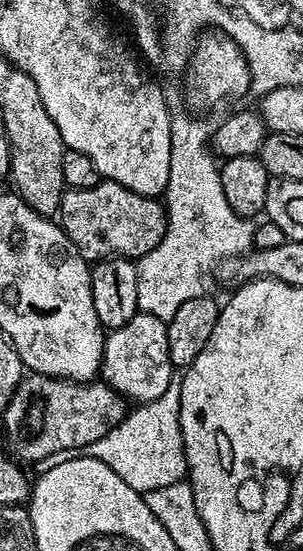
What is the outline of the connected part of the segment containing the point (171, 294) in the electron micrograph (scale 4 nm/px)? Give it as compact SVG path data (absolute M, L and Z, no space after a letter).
M215 107L212 108L208 113L209 116L203 117L201 119L193 119L185 113L174 112L171 117L170 127L171 127L171 150L169 151L169 183L167 184L167 192L165 194L165 208L167 210L167 229L164 231L163 238L157 247L153 247L153 251L149 251L144 255L144 257L138 258L135 270L137 271L137 303L139 304L139 312L148 313L153 315L157 319L162 321L168 321L173 319L173 315L177 311L177 307L181 307L181 303L185 303L185 299L190 297L206 297L212 292L211 290L211 277L213 281L213 274L216 272L217 266L220 265L226 257L238 257L239 254L248 252L249 249L249 229L246 225L244 218L237 216L229 203L225 200L225 195L219 188L221 187L221 175L219 174L220 166L217 164L216 158L203 157L203 129L207 131L214 131L216 127L220 126L225 119L231 117L232 110L227 107Z

